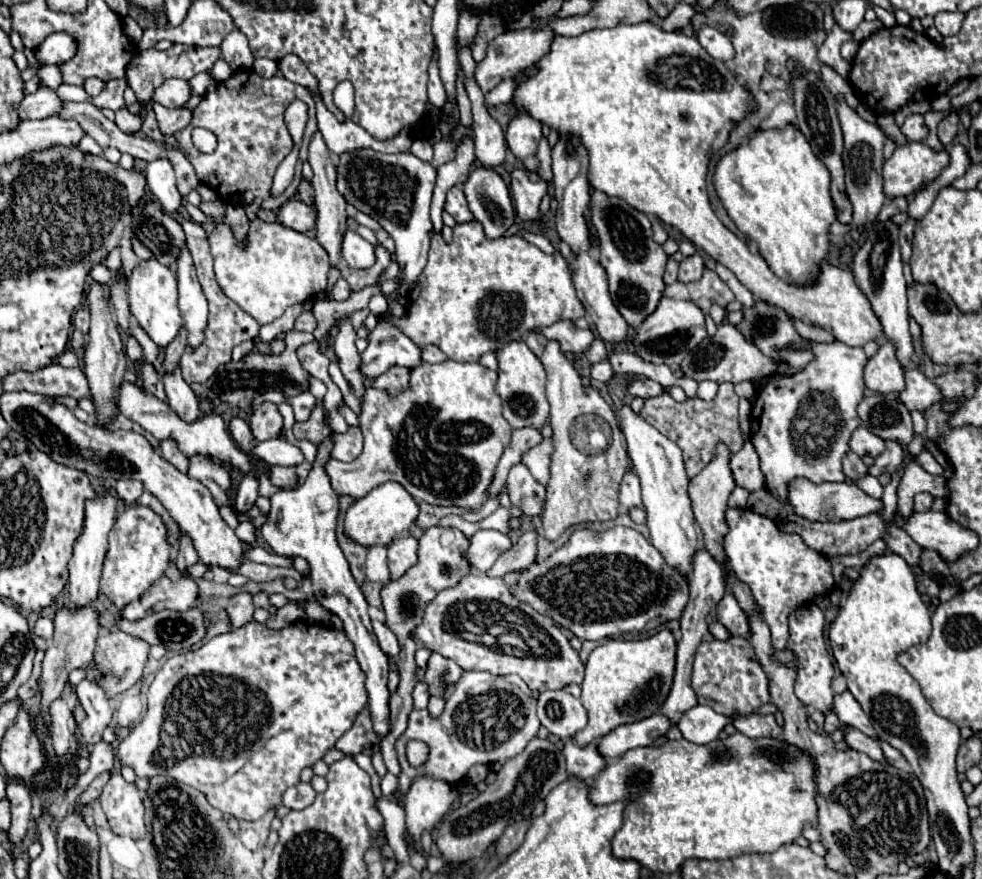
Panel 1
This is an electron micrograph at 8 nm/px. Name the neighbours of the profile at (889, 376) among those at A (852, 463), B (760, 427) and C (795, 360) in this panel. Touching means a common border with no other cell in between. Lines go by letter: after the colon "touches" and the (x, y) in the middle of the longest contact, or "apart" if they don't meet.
A: apart
B: touches (863, 376)
C: apart

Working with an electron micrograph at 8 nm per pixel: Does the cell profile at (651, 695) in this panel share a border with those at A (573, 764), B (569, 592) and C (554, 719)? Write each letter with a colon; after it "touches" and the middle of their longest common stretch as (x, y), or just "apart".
A: touches (581, 745)
B: touches (611, 638)
C: touches (587, 717)

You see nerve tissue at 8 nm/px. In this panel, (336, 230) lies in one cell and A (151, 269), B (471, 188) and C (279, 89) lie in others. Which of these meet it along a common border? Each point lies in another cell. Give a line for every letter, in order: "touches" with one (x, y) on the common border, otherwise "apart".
A: apart
B: apart
C: touches (309, 145)

